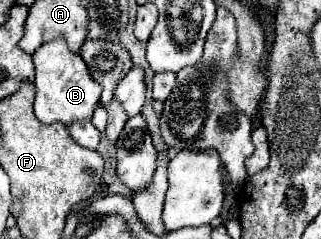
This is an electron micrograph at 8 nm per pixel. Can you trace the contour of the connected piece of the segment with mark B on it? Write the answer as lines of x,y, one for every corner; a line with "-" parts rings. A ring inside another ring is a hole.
55,39
45,43
33,53
33,63
35,63
35,87
37,87
35,117
41,123
69,125
93,117
93,111
99,105
101,85
93,81
79,53
71,53
63,39

